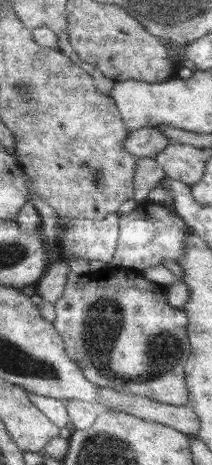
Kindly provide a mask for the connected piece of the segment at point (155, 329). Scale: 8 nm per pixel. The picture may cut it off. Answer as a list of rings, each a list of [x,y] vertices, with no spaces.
[[[106,264],[105,267],[93,274],[89,273],[88,275],[79,276],[72,273],[64,284],[63,296],[59,297],[59,300],[55,301],[54,305],[56,318],[52,322],[53,326],[63,339],[66,353],[70,356],[71,360],[74,360],[75,364],[81,368],[81,372],[83,372],[89,382],[92,382],[96,386],[113,389],[115,388],[115,376],[117,376],[119,380],[123,380],[123,384],[125,384],[123,388],[127,388],[127,390],[119,390],[119,392],[135,392],[137,396],[144,396],[151,400],[164,402],[165,404],[185,405],[188,403],[188,390],[184,374],[185,363],[191,352],[189,338],[187,336],[188,318],[183,308],[176,308],[169,304],[169,301],[167,301],[166,285],[151,282],[151,280],[148,280],[137,270],[111,267]]]

